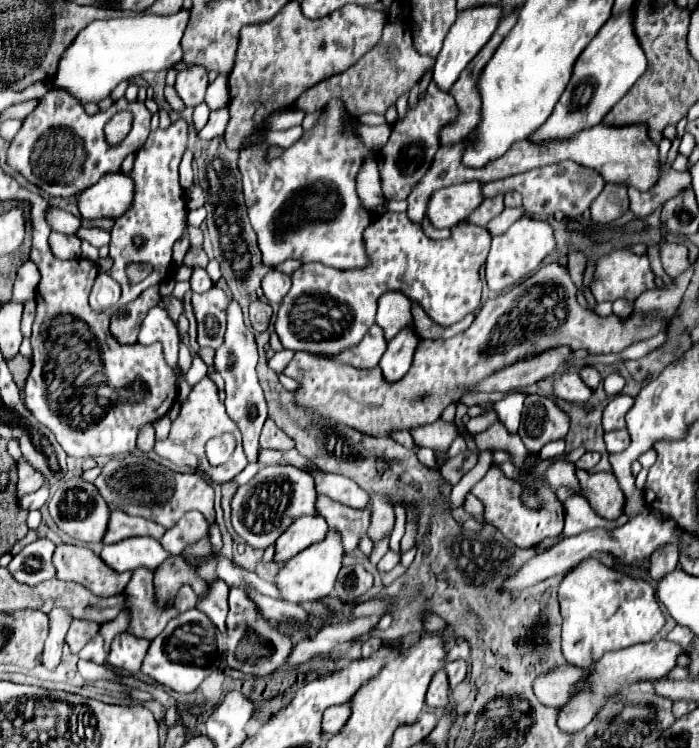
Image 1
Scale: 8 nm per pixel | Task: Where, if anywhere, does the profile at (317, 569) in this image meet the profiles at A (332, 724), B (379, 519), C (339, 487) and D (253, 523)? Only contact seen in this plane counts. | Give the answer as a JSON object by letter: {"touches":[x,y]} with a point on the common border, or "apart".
{"A":"apart","B":"apart","C":"apart","D":"apart"}

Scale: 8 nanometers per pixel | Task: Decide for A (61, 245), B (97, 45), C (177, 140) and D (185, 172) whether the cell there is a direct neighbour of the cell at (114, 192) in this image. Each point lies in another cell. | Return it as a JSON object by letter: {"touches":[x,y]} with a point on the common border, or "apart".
{"A":"apart","B":"apart","C":{"touches":[132,198]},"D":"apart"}

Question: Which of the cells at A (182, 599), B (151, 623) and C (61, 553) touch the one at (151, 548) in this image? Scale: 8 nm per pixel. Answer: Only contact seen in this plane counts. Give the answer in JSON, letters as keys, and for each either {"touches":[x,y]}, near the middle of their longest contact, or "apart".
{"A":"apart","B":{"touches":[143,568]},"C":{"touches":[112,568]}}

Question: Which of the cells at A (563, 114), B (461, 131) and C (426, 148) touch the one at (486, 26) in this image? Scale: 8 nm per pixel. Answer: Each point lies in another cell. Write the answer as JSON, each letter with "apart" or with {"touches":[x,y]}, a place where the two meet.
{"A":"apart","B":{"touches":[477,53]},"C":{"touches":[439,87]}}

